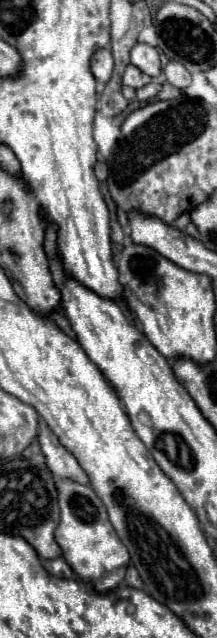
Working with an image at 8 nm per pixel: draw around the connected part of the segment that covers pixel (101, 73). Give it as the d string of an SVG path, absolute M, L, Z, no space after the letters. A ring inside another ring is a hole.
M98 49L94 55L92 55L92 75L96 77L96 81L100 83L108 83L110 75L112 75L112 69L114 69L114 59L112 59L112 53L108 49Z

